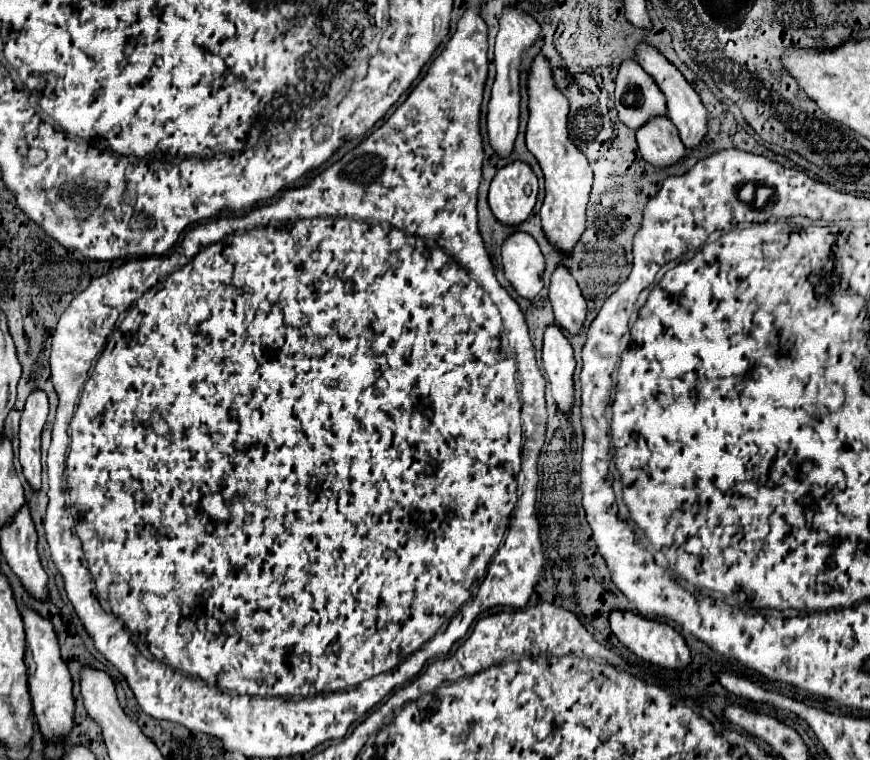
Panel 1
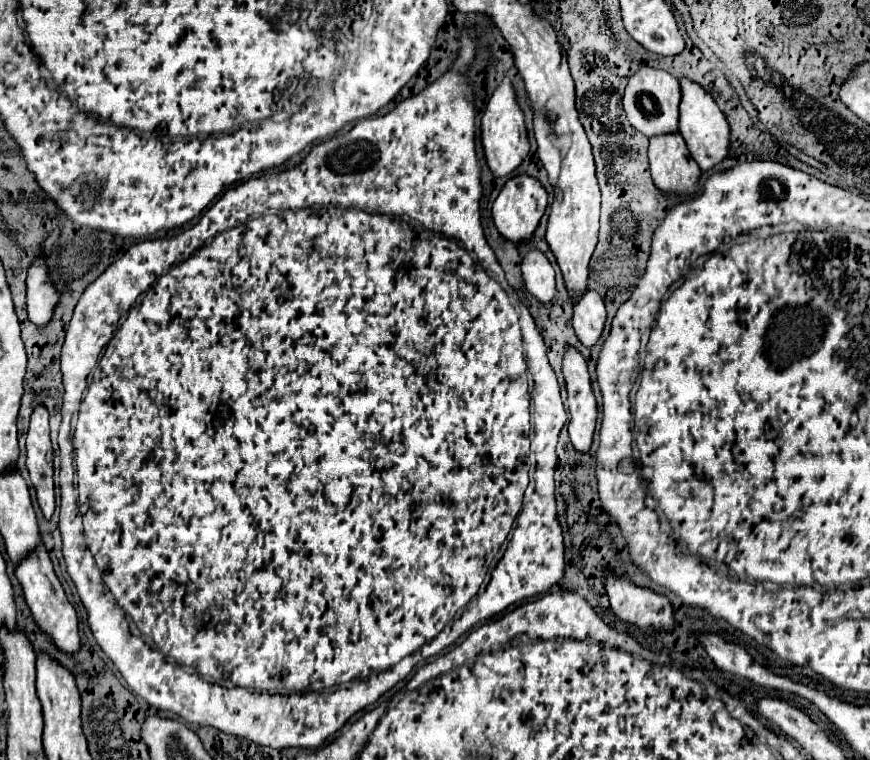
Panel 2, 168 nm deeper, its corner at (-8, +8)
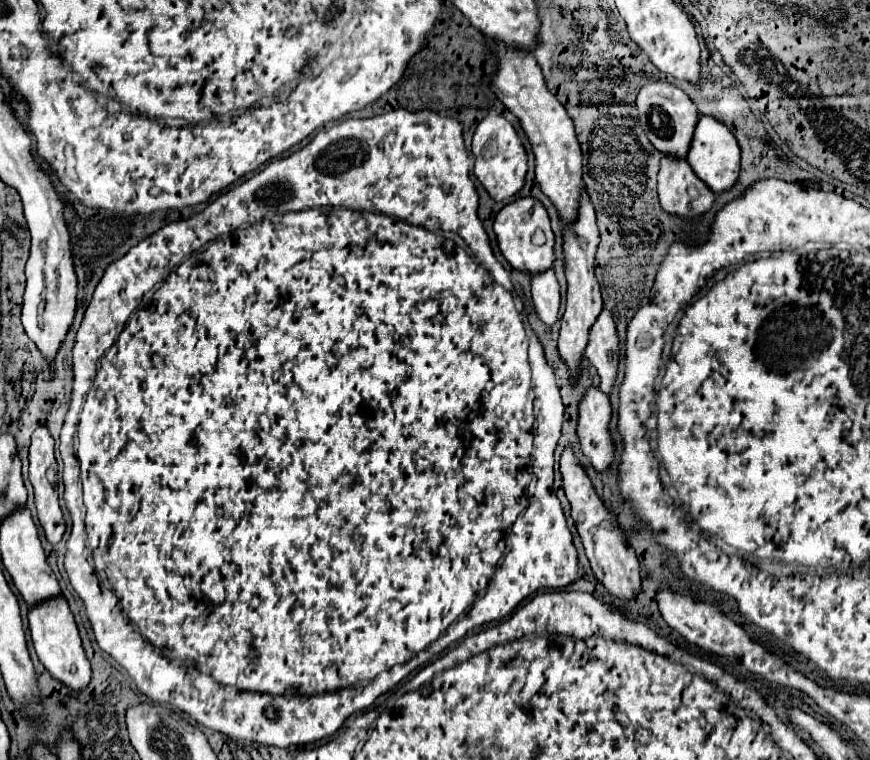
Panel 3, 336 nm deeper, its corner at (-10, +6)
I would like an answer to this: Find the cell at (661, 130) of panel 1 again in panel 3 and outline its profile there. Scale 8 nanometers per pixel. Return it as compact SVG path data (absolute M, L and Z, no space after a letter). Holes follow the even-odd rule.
M661 156L657 194L665 212L685 218L699 218L715 200L715 194L695 176L685 156L683 160L675 160L675 156Z

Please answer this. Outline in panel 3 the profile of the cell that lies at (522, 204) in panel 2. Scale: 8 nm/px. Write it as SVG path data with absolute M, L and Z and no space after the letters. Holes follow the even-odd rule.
M525 196L525 198L517 198L517 200L509 202L507 206L503 206L499 210L499 214L495 216L493 228L495 228L495 234L497 234L499 248L501 248L503 256L507 258L507 262L515 270L537 274L537 272L543 272L543 270L553 266L553 260L555 260L555 256L553 256L555 238L553 238L553 232L551 232L547 210L537 198ZM537 230L541 230L545 234L545 244L535 244L533 242L533 236L535 236Z

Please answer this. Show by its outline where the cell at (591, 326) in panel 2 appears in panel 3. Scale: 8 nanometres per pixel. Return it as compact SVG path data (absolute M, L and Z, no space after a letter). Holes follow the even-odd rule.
M603 308L603 312L599 314L599 320L595 320L595 324L591 326L591 336L589 336L589 344L585 348L585 356L597 368L597 372L601 376L599 388L605 394L611 392L611 386L615 382L615 372L617 372L615 352L617 352L617 348L619 348L619 338L615 332L611 312L607 308Z

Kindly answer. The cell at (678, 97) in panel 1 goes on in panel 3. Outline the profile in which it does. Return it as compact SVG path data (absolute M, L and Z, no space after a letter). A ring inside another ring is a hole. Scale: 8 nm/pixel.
M699 116L699 122L695 126L695 134L691 140L691 148L687 154L687 162L691 164L693 172L713 190L713 192L723 192L727 188L731 188L739 176L739 144L733 136L733 132L719 124L719 120L715 120L713 116Z

